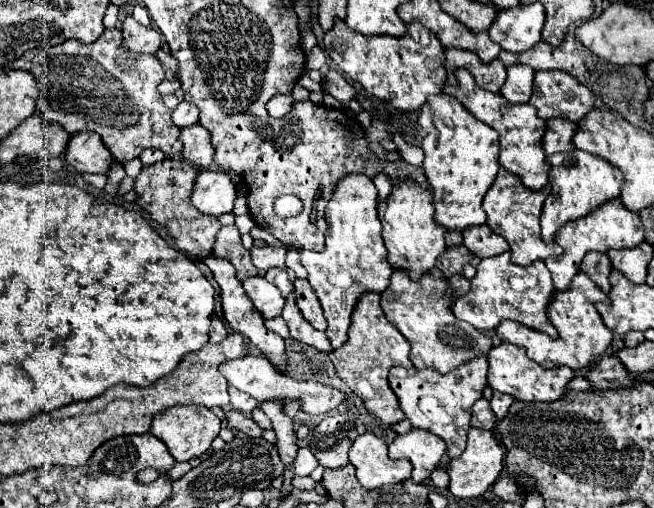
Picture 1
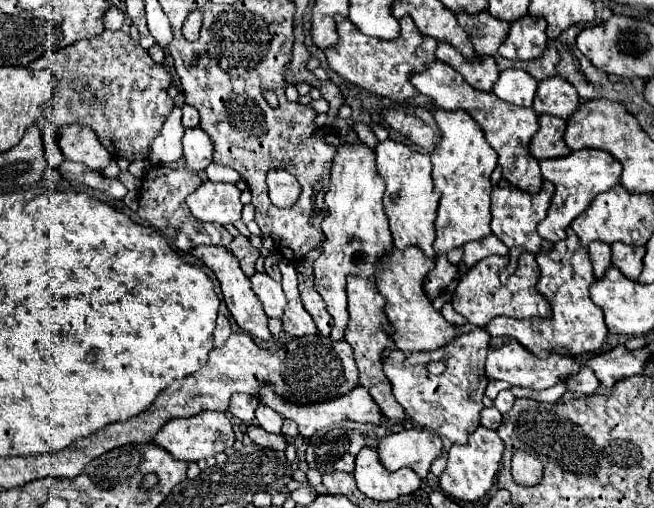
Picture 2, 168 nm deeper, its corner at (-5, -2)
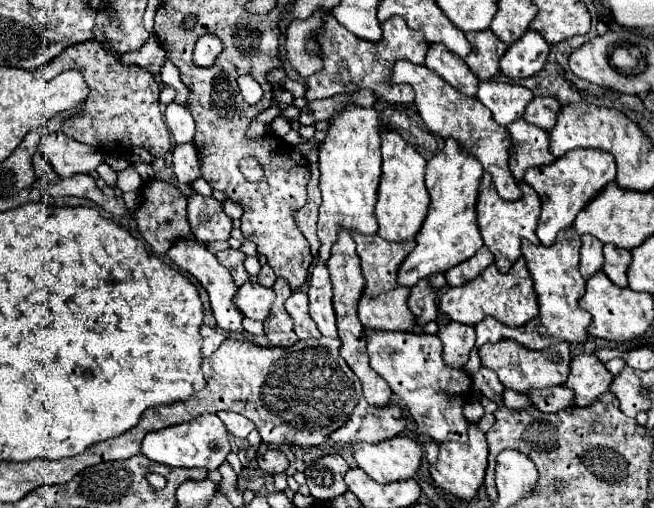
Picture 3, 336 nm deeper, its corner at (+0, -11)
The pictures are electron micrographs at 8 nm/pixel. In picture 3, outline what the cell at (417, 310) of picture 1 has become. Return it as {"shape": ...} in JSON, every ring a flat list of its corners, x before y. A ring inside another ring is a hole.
{"shape":[[352,231,352,239,356,241,356,253,360,257,360,267,364,275,364,291,358,299,358,319,364,327,372,329,384,329,384,331,410,331,416,325,416,319,412,319,412,313,408,311,408,291,396,283,396,271,400,263,406,259,406,255,412,251,414,241,404,243,390,243,384,241,380,235,362,235]]}

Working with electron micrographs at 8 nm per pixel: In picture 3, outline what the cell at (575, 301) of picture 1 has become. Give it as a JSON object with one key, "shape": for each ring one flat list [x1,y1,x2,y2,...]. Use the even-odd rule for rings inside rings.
{"shape":[[566,227,564,231,560,231,560,235,556,237,554,245,544,247,542,243,530,243,530,241,522,241,522,255,528,263,528,271,534,279,534,291,538,295,538,305,540,305,540,313,528,321,522,327,508,327,500,321,496,321,494,317,484,317,478,325,474,325,476,331,476,347,482,347,484,343,498,343,500,339,514,339,520,345,528,347,528,349,544,349,548,345,554,343,584,343,588,339,586,335,586,327,592,321,592,315,588,315,586,311,580,311,580,295,584,295,584,287,586,281,582,279,580,271,578,271,578,257,580,257,580,235,576,233,574,227]]}

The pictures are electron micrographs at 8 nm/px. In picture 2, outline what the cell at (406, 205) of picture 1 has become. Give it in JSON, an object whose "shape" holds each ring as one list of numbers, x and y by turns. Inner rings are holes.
{"shape":[[393,140,379,142,375,154,377,154,377,170,387,186,383,196,383,206,389,218,389,228,393,234,395,248,405,250,409,246,417,246,425,252,425,256,437,258,437,252,433,250,433,242,435,242,433,222,439,204,439,194,433,188,429,156,419,154,417,150,411,150,409,146]]}

